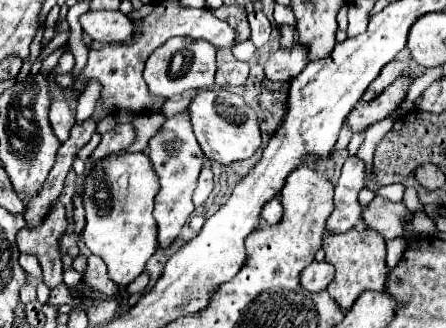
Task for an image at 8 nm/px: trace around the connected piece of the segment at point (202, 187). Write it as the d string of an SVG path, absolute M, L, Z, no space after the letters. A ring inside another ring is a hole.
M203 165L201 175L199 175L199 185L197 185L195 193L193 193L193 203L195 203L195 207L203 205L203 203L207 201L207 197L209 197L211 191L213 191L213 171L211 171L209 165Z

